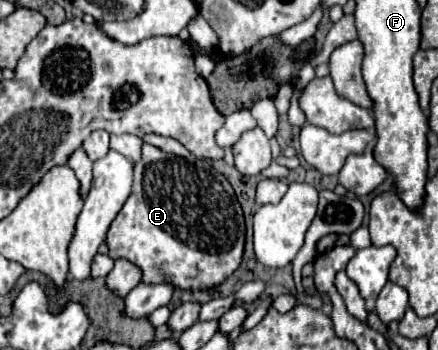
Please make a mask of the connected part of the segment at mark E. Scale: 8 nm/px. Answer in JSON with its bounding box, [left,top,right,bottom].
[106,143,244,289]

